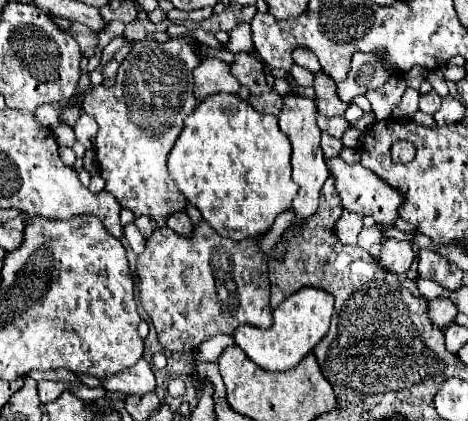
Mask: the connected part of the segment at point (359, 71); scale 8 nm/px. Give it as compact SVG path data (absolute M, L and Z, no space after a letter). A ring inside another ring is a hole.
M355 53L347 79L337 83L337 95L343 101L353 101L357 95L365 95L369 89L379 89L391 77L395 77L395 69L385 69L377 55Z

